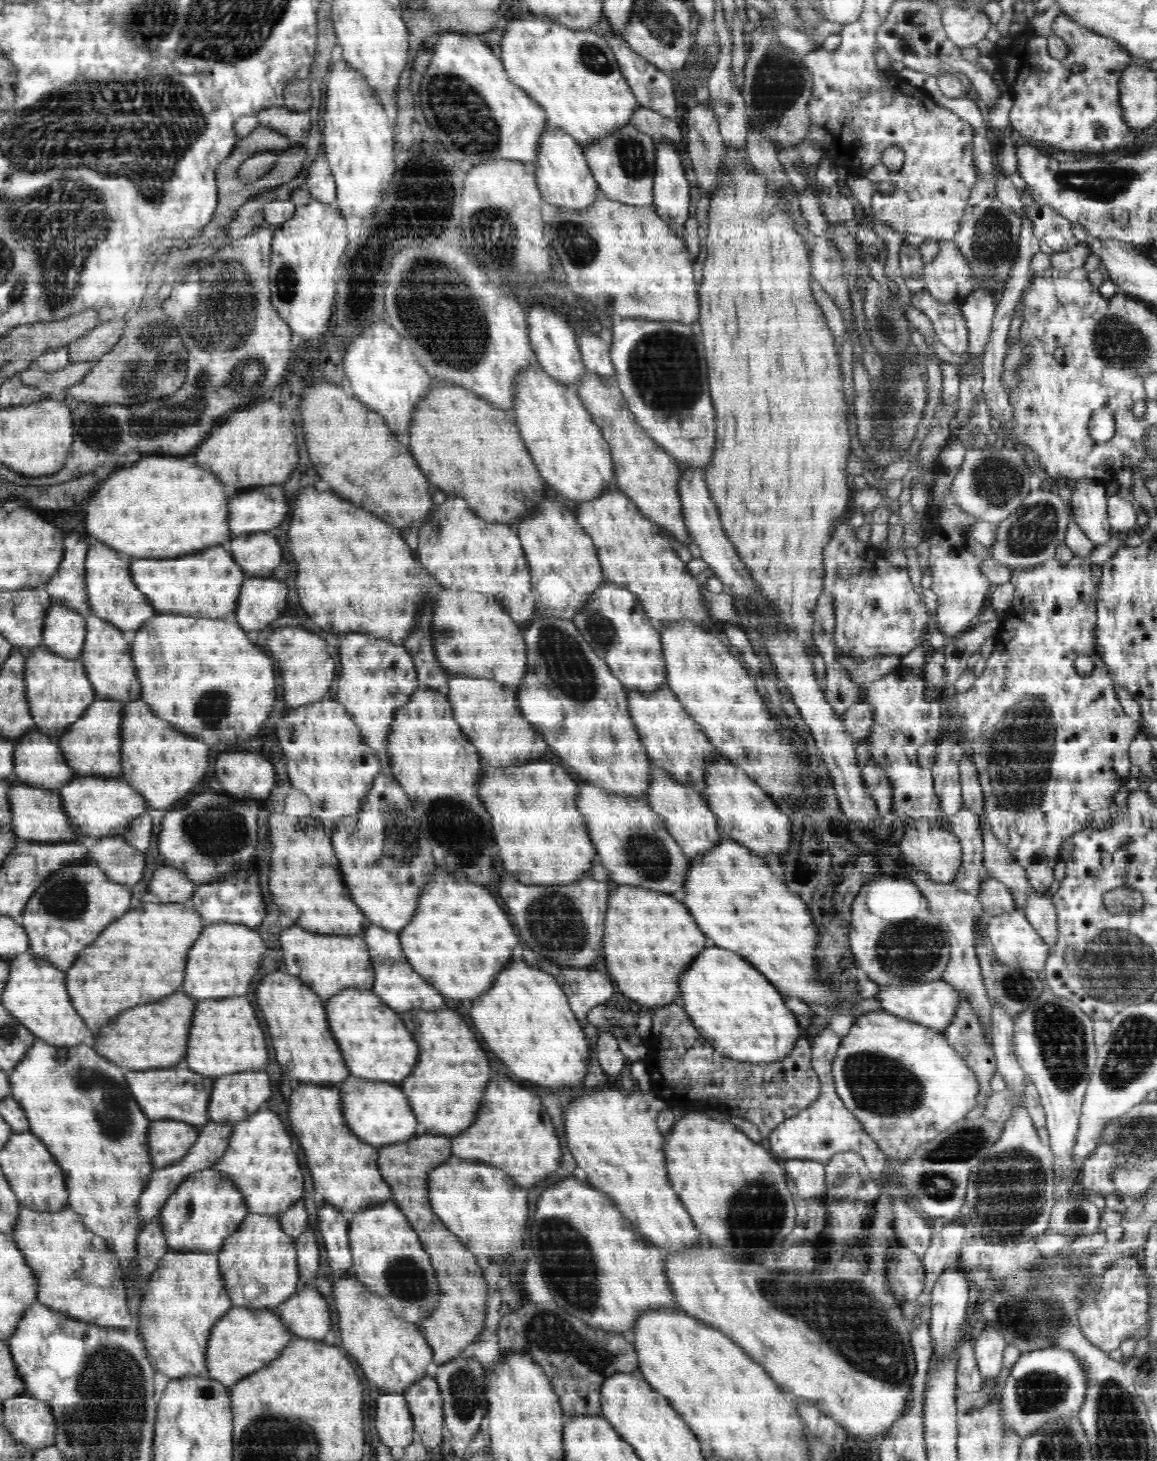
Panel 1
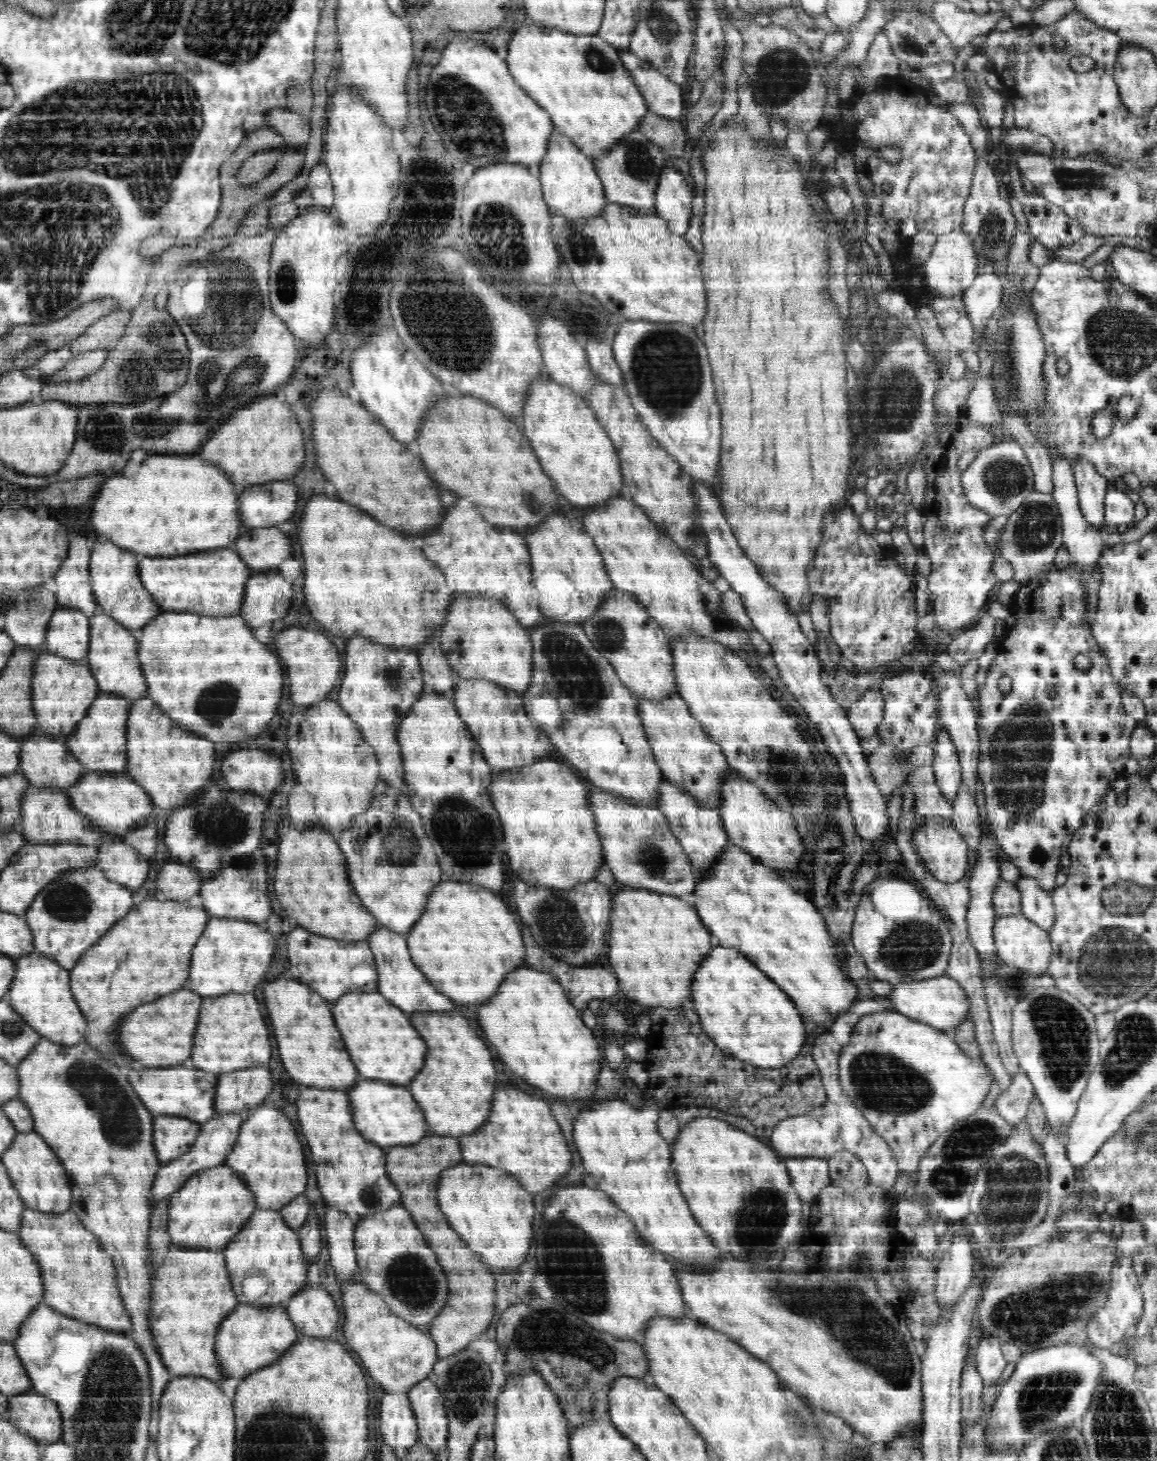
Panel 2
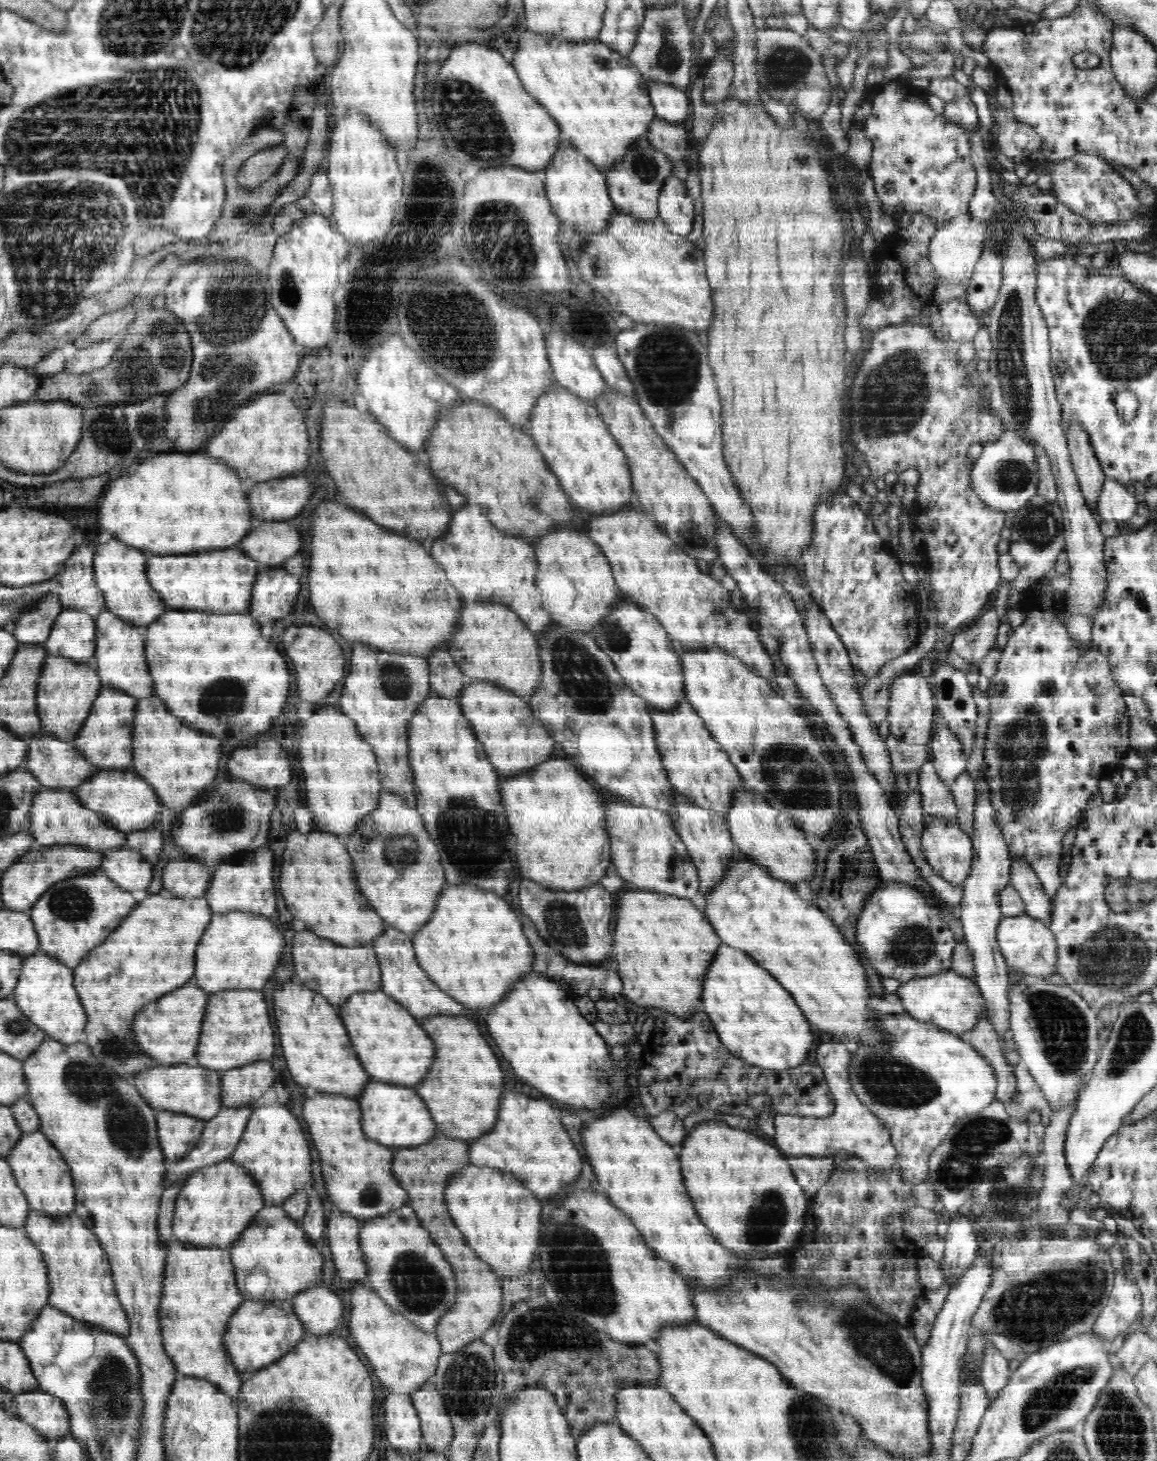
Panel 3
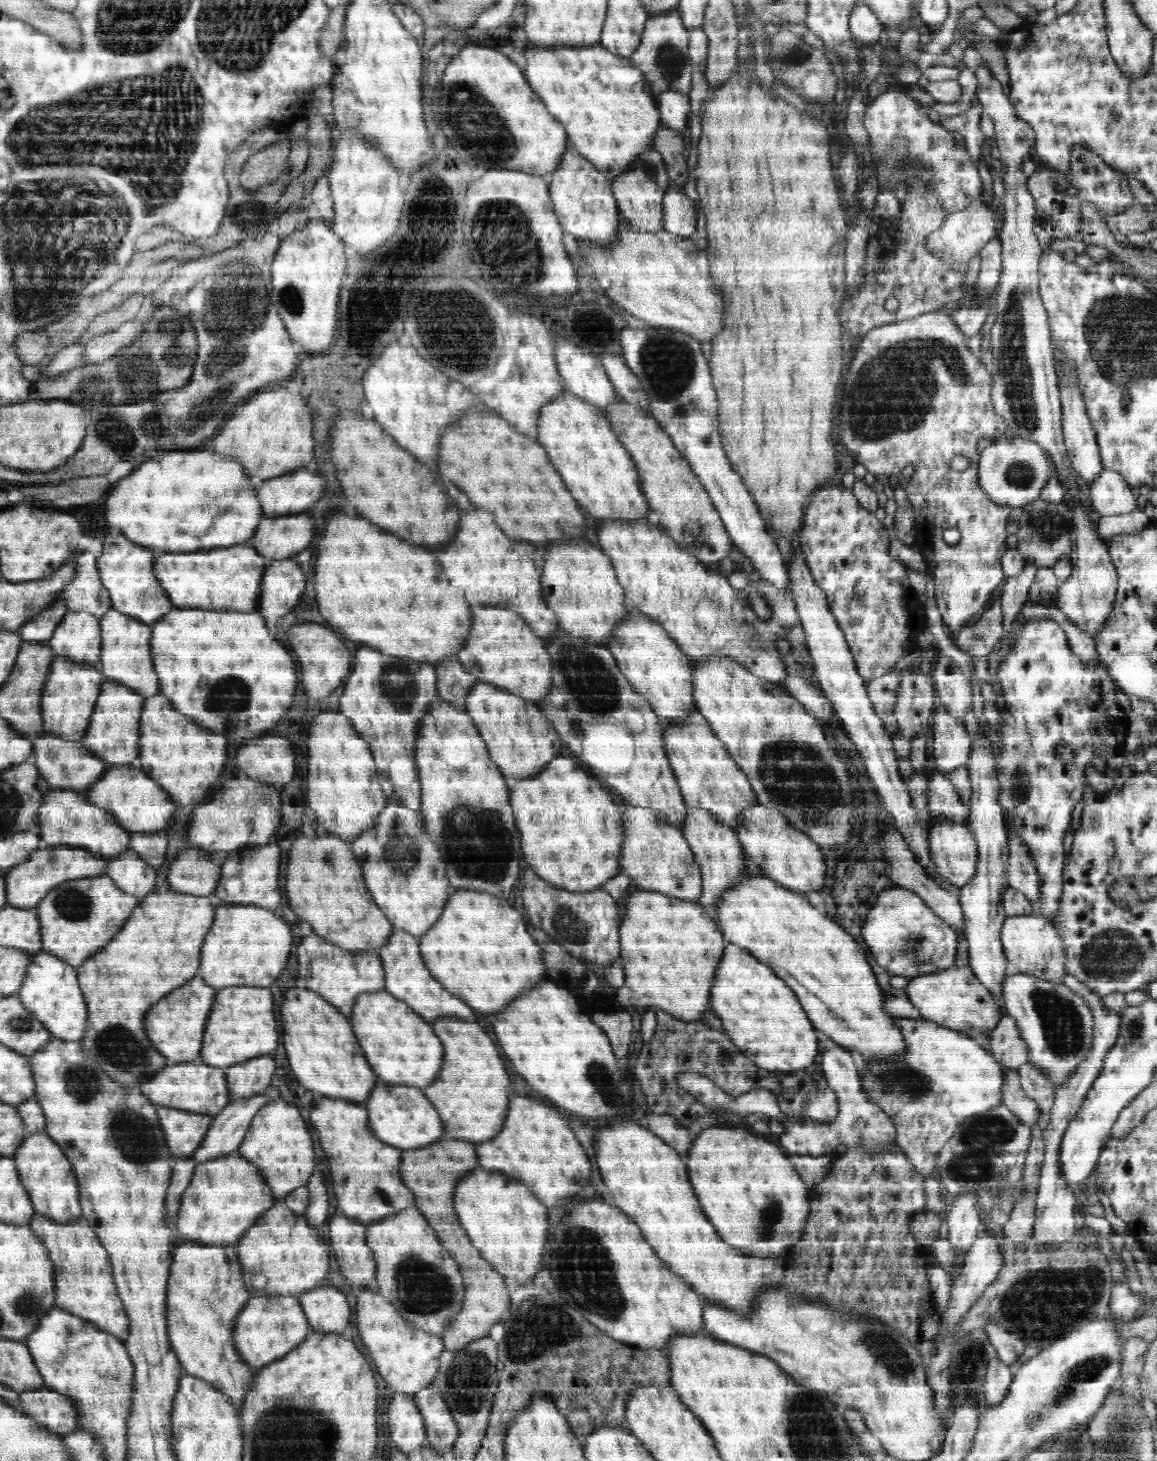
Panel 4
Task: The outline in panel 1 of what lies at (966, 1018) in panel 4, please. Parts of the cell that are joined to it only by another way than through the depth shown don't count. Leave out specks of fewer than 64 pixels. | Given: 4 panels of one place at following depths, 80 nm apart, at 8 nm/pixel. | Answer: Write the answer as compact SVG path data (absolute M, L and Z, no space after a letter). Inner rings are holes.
M938 980L921 982L918 985L901 985L880 988L876 1000L879 1000L881 1010L900 1016L904 1020L923 1024L928 1028L942 1031L953 1022L958 1006L960 1006L961 995L949 981Z

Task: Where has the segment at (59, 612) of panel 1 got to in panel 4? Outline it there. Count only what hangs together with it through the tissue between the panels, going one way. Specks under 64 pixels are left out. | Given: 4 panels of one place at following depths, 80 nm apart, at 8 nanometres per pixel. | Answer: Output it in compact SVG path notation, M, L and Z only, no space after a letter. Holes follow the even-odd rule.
M68 611L46 641L56 657L93 665L101 655L101 623L88 611Z

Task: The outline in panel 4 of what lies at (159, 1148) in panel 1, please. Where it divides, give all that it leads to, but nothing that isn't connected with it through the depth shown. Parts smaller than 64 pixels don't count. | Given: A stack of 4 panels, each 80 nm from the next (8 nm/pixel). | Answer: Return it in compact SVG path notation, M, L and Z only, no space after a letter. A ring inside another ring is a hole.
M162 1106L156 1109L166 1144L169 1145L173 1158L190 1157L205 1139L206 1131L213 1123L213 1116Z

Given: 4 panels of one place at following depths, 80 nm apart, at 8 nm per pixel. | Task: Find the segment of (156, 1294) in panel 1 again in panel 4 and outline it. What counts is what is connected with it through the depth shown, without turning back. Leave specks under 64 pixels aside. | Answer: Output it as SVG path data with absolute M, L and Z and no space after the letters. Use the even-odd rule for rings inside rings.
M182 1241L174 1251L167 1281L167 1332L184 1374L208 1381L212 1387L230 1397L230 1402L240 1411L257 1372L253 1372L241 1359L233 1341L237 1314L252 1297L243 1281L235 1244Z

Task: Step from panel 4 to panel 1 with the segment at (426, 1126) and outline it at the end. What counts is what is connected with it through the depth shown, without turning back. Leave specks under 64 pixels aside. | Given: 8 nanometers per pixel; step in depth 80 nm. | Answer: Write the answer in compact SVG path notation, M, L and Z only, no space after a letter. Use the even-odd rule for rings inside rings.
M350 1076L352 1080L344 1080L338 1088L341 1089L342 1105L344 1105L344 1117L348 1127L363 1142L380 1148L382 1145L391 1145L394 1143L406 1143L410 1139L416 1138L417 1122L416 1113L410 1110L408 1096L405 1095L404 1089L397 1084L383 1083L373 1080L358 1080L358 1077Z

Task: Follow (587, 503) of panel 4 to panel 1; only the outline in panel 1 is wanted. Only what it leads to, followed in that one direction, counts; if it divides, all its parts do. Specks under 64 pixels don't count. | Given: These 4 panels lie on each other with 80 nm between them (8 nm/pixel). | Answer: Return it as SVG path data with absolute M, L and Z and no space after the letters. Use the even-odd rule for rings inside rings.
M531 365L531 366L535 366L535 369L534 369L534 372L526 372L526 380L522 380L522 392L518 392L518 408L514 408L514 412L513 412L513 413L510 413L510 415L511 415L511 418L512 418L512 419L513 419L513 421L514 421L514 423L515 423L515 424L516 424L516 425L517 425L517 429L518 429L518 430L519 430L519 432L520 432L520 433L521 433L521 437L522 437L522 440L524 440L524 441L525 441L525 447L526 447L526 448L527 448L527 449L528 449L528 451L529 451L529 453L530 453L530 454L531 454L531 456L533 456L533 457L534 457L534 464L535 464L535 465L537 465L537 469L538 469L538 472L540 472L540 475L541 475L541 476L542 476L542 477L545 477L545 479L546 479L546 482L547 482L547 483L548 483L548 484L550 484L550 486L551 486L551 488L555 488L555 489L556 489L556 490L557 490L557 491L558 491L558 492L560 492L560 494L562 494L562 495L564 495L564 497L566 497L566 498L567 498L567 499L570 499L570 500L574 500L574 501L576 501L576 502L578 502L578 503L588 503L588 502L590 502L590 501L593 501L593 500L594 500L594 499L600 499L600 498L601 498L601 496L602 496L602 495L604 495L604 494L605 494L605 492L608 492L608 491L609 491L609 490L612 490L612 488L615 488L615 487L616 487L616 483L614 483L614 476L616 476L616 473L615 473L615 469L614 469L614 468L613 468L613 457L612 457L612 452L611 452L611 450L610 450L610 447L609 447L609 441L608 441L608 440L606 440L606 439L605 439L605 437L604 437L604 436L603 436L603 432L602 432L602 431L601 431L601 428L598 428L598 425L597 425L597 424L594 424L594 421L593 421L593 417L592 417L592 416L591 416L591 414L590 414L590 413L589 413L589 409L587 409L587 408L586 408L586 407L585 407L585 405L584 405L584 403L583 403L583 401L582 401L582 400L581 400L581 399L580 399L580 396L578 396L578 393L577 393L577 388L576 388L576 384L574 384L574 385L568 385L568 384L564 384L564 383L559 383L559 382L558 382L558 381L556 381L556 380L554 380L554 378L552 378L552 377L550 377L550 375L548 375L548 374L547 374L547 373L545 373L545 372L544 372L544 371L543 371L543 370L542 370L542 369L541 369L541 368L540 368L540 367L538 367L538 366L536 366L536 365Z

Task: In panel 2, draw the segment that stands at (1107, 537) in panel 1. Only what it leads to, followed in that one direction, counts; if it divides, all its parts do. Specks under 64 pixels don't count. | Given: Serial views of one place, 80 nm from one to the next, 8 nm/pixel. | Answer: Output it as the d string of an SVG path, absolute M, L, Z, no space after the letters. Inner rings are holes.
M1078 458L1072 467L1080 512L1088 524L1095 530L1102 531L1107 527L1104 520L1104 500L1111 483L1083 458Z

